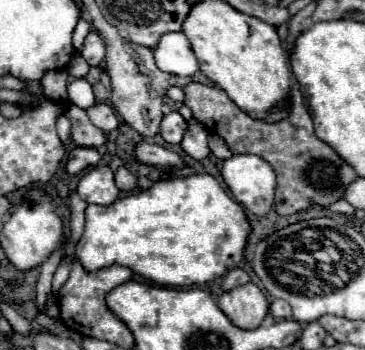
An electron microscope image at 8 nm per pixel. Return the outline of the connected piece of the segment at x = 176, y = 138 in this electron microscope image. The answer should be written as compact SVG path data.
M170 112L168 116L164 116L160 124L160 134L170 144L180 144L184 130L186 130L186 120L178 112Z

